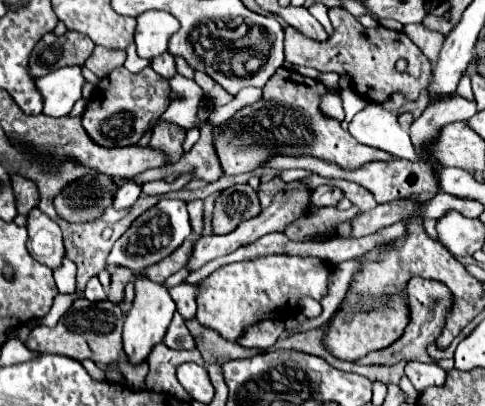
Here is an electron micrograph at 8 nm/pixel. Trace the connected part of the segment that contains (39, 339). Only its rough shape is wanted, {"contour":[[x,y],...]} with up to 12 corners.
{"contour":[[74,300],[26,346],[118,368],[142,390],[148,362],[126,364],[122,304]]}

